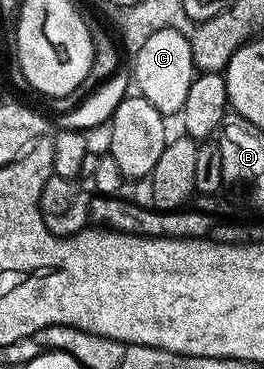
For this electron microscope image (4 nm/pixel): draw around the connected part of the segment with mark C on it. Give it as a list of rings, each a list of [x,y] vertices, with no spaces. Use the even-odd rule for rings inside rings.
[[[169,26],[152,32],[144,44],[140,44],[133,51],[134,70],[132,69],[132,82],[138,90],[137,93],[152,108],[156,108],[164,116],[181,115],[184,100],[188,100],[188,88],[192,88],[196,77],[196,67],[189,37],[181,29]]]

